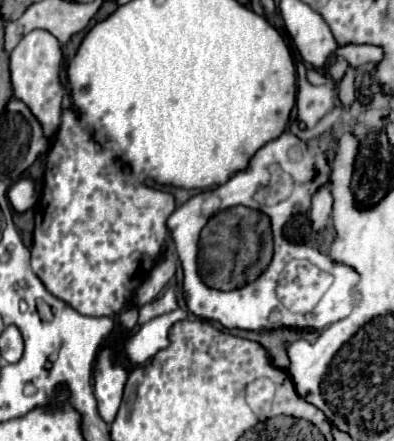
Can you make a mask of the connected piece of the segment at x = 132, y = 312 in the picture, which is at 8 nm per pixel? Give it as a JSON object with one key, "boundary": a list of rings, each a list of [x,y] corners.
{"boundary":[[[129,308],[129,310],[125,310],[125,312],[119,314],[119,326],[123,330],[135,328],[135,324],[137,324],[137,308]]]}

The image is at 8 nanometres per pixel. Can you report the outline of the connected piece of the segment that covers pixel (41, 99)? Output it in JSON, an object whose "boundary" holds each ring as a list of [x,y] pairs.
{"boundary":[[[33,30],[21,38],[21,42],[11,52],[11,82],[15,98],[25,102],[31,112],[41,120],[43,132],[47,138],[53,138],[59,122],[61,122],[61,98],[63,98],[63,86],[59,80],[61,70],[61,48],[57,38],[47,30]]]}

